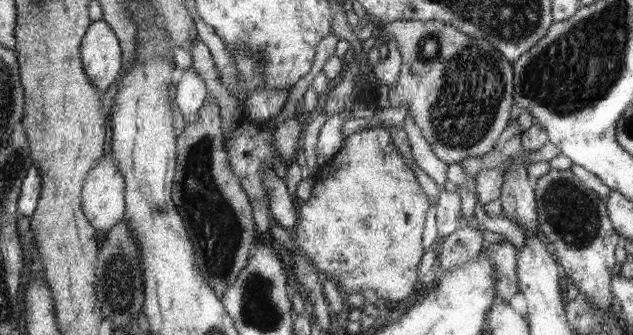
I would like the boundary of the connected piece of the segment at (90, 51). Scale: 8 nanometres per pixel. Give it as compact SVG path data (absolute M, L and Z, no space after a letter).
M104 19L92 21L91 23L92 32L88 32L88 40L84 40L83 64L88 64L88 77L90 77L91 83L104 94L111 88L111 84L117 82L117 78L121 74L123 68L123 47L115 29Z

